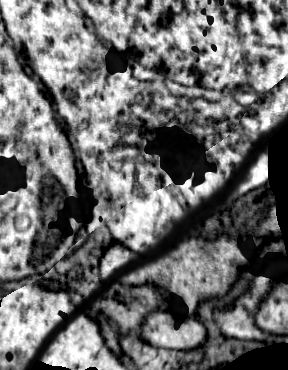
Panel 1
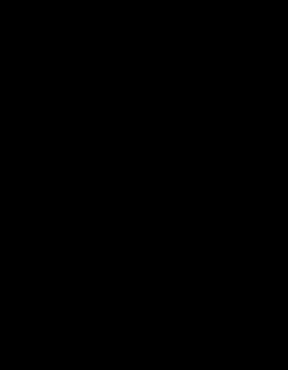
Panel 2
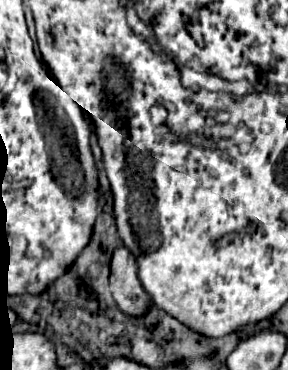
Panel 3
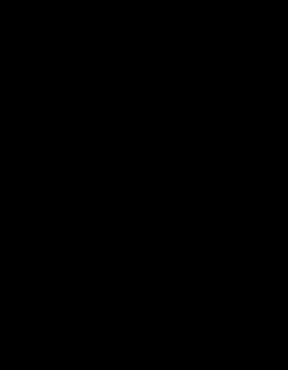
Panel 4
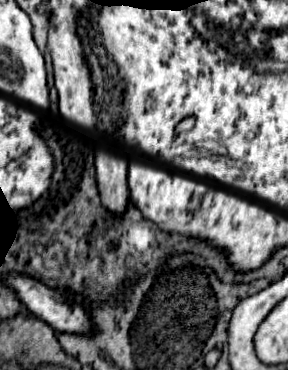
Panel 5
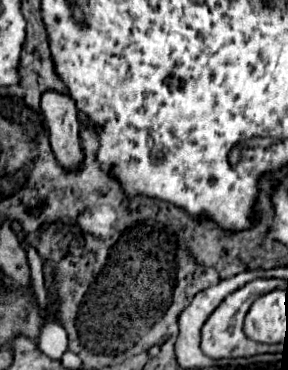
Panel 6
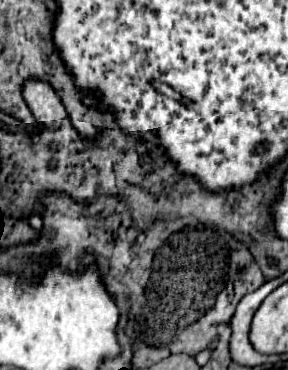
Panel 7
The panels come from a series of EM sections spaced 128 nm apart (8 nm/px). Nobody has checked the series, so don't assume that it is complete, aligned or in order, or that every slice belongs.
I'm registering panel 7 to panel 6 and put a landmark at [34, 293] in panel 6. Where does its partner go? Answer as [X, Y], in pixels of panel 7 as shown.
[78, 310]

